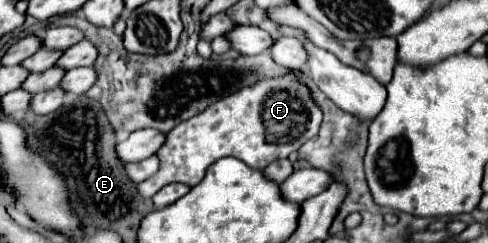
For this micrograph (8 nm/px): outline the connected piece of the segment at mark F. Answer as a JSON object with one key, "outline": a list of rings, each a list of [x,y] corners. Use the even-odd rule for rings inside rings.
{"outline":[[[293,75],[263,79],[253,87],[239,89],[223,97],[219,103],[209,105],[203,113],[179,123],[167,133],[165,145],[157,151],[161,169],[139,183],[143,197],[153,197],[169,183],[185,183],[195,187],[209,165],[221,157],[235,157],[253,169],[265,169],[275,159],[289,157],[305,141],[317,135],[321,123],[321,109],[313,103],[309,89]]]}

